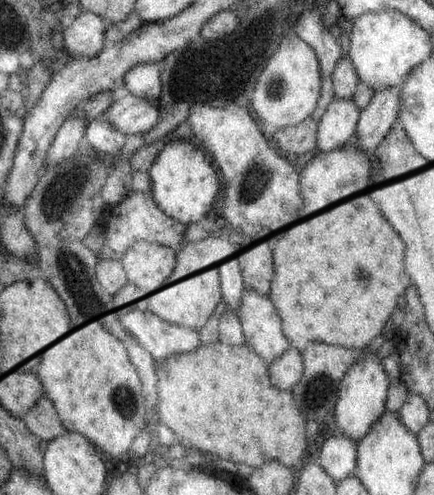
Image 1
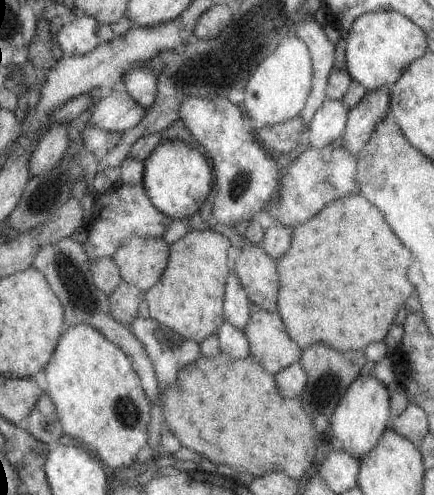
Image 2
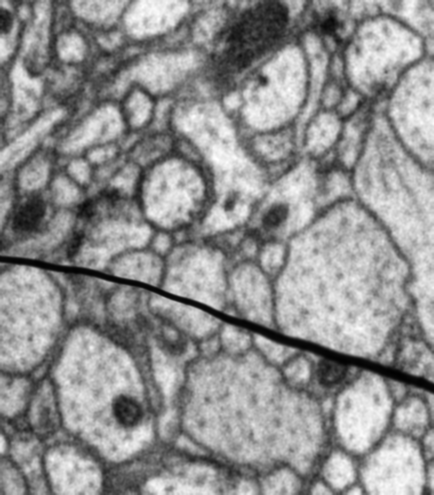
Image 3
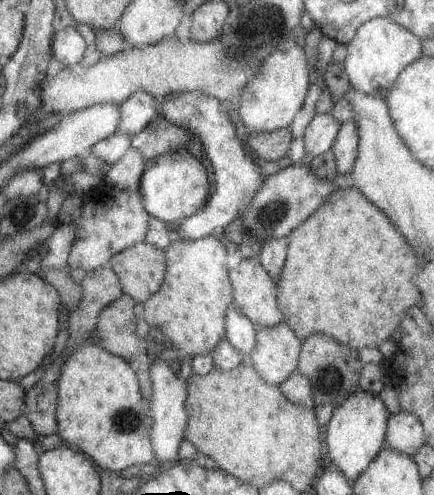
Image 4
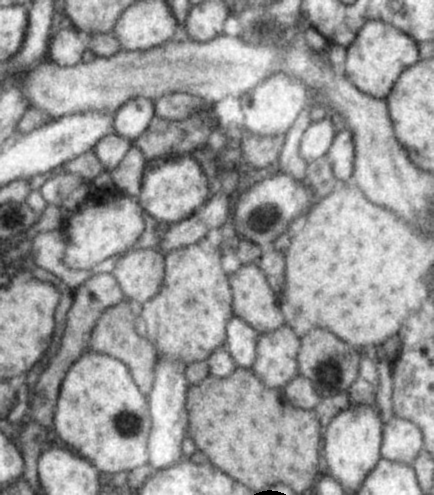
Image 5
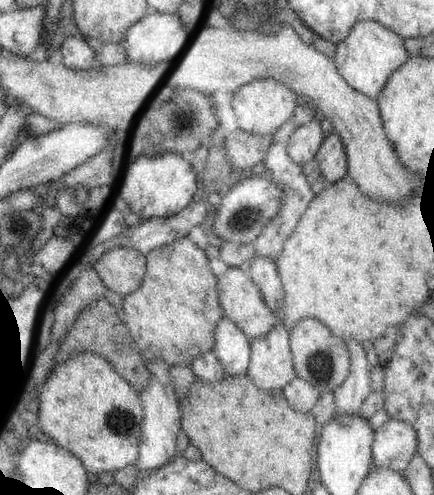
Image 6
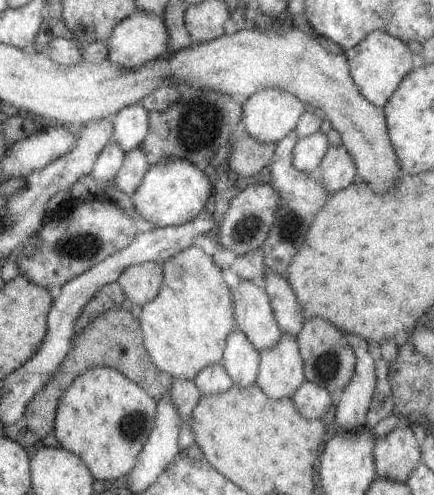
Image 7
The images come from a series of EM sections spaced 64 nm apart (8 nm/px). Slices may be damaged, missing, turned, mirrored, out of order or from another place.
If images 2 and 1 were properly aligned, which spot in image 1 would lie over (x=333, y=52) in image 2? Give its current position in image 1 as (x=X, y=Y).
(x=336, y=57)

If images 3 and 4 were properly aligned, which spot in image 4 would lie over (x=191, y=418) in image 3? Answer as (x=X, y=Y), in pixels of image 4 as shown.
(x=189, y=426)

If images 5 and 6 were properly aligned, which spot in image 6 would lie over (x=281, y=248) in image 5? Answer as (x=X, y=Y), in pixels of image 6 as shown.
(x=272, y=244)

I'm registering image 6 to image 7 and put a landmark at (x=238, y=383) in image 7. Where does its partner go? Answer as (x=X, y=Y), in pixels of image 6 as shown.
(x=230, y=380)

